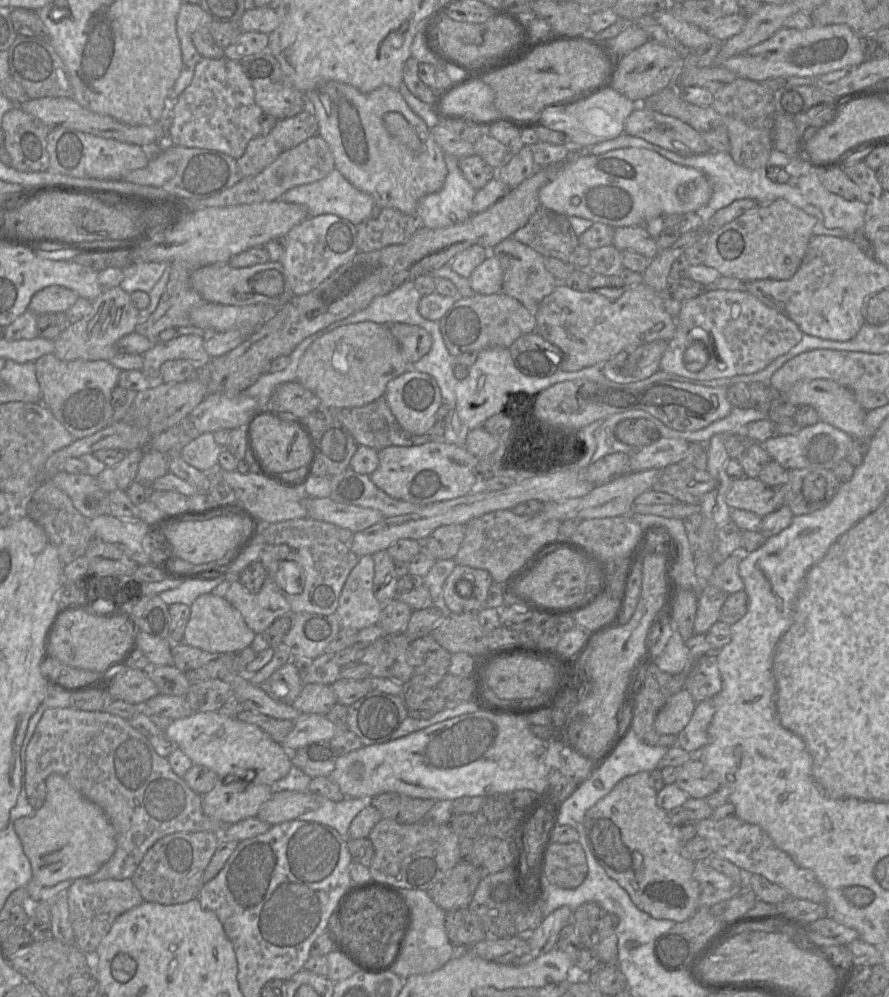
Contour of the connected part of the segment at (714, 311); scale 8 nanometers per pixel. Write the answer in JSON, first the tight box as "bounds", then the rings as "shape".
{"bounds":[660,289,803,380],"shape":[[[714,289],[681,302],[676,332],[660,370],[696,380],[716,380],[761,371],[803,337],[797,324],[748,291]]]}

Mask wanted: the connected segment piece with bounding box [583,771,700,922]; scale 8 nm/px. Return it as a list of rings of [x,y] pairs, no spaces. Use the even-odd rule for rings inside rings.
[[[639,772],[620,780],[611,792],[598,801],[585,814],[583,825],[586,842],[597,862],[603,867],[606,874],[615,880],[630,896],[632,902],[643,912],[656,919],[668,919],[675,922],[683,922],[690,918],[699,908],[700,887],[694,878],[695,861],[683,855],[684,843],[680,839],[679,827],[672,825],[668,820],[667,811],[657,805],[657,793],[651,784],[650,772]]]

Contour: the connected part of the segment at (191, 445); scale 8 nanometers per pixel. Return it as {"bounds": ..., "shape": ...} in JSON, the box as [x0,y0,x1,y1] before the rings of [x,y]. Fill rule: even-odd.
{"bounds":[179,432,224,472],"shape":[[[211,432],[203,433],[184,445],[179,455],[189,465],[203,472],[218,468],[218,459],[224,447],[218,445]]]}

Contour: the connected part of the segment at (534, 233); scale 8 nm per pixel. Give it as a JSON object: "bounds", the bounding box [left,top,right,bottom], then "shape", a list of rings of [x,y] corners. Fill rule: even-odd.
{"bounds":[512,207,580,263],"shape":[[[539,207],[528,222],[512,236],[517,241],[531,247],[544,257],[554,257],[568,263],[573,250],[580,245],[568,216]]]}

